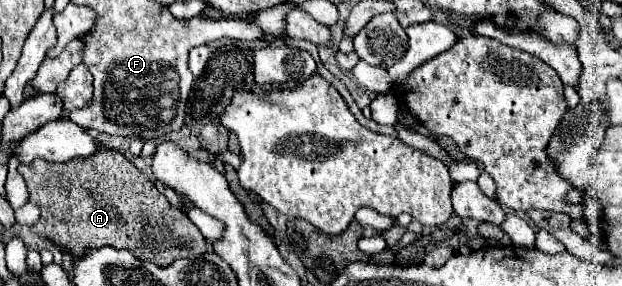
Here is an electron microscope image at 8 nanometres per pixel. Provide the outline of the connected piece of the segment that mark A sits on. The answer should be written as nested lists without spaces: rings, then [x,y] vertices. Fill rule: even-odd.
[[[99,149],[87,161],[75,159],[67,163],[35,159],[31,165],[19,165],[17,171],[29,187],[29,201],[41,209],[39,221],[31,225],[33,233],[69,249],[73,257],[83,257],[87,249],[109,245],[127,249],[141,261],[167,267],[177,259],[197,259],[207,249],[205,237],[189,217],[173,207],[155,183],[119,151]]]

